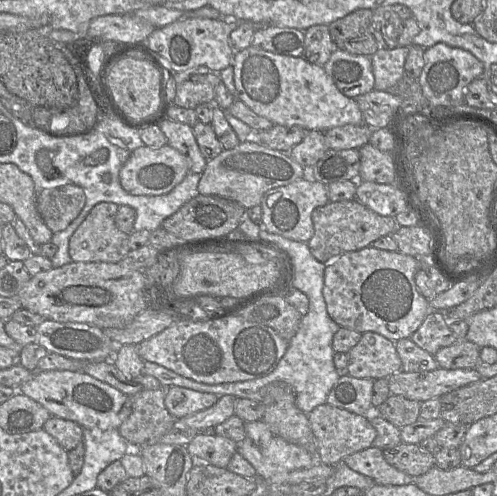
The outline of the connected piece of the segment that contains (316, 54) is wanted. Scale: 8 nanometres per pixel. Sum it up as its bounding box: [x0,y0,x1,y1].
[303,25,336,66]

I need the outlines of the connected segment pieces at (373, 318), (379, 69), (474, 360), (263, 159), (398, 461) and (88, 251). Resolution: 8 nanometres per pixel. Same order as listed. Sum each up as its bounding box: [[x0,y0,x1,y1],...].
[[322,246,437,342],[371,46,409,91],[433,339,480,369],[198,141,304,209],[383,443,434,478],[69,202,129,262]]

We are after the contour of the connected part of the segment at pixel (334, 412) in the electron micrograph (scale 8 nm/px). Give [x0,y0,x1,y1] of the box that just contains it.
[308,403,376,467]

